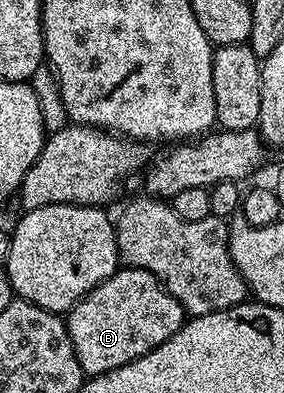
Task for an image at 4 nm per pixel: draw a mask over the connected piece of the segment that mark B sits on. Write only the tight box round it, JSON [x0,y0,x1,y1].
[65,266,184,377]

